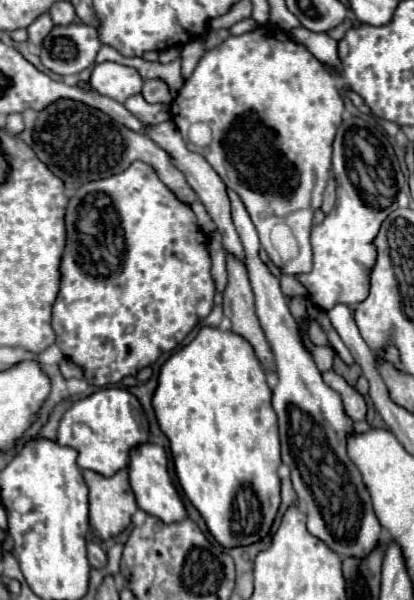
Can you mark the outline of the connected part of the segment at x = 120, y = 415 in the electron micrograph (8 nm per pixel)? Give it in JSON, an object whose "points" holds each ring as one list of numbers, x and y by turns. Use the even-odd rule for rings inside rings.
{"points":[[118,387,100,389,76,401,60,419,58,443,78,451,78,467,96,471,104,477,128,467,130,449,148,441,148,419,138,399]]}

